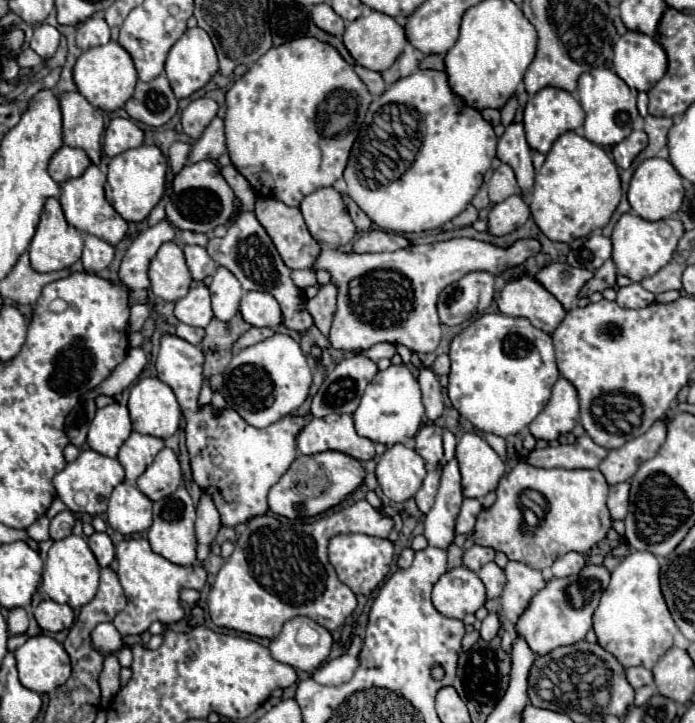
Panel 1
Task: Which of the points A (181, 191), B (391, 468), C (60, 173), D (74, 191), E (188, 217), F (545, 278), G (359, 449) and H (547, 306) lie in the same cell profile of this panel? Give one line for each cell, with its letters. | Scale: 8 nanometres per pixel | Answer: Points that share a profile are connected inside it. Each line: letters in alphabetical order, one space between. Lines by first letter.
A E
B
C
D
F
G
H

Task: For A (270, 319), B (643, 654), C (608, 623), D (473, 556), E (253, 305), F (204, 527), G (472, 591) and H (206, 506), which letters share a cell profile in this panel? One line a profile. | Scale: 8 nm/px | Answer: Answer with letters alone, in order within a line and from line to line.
A E
B C
D
F H
G

